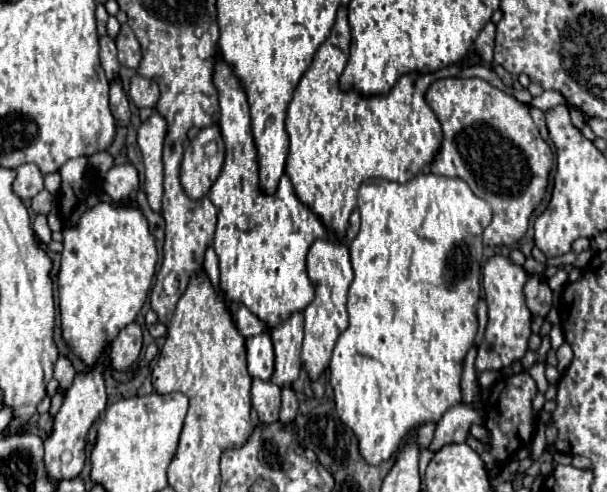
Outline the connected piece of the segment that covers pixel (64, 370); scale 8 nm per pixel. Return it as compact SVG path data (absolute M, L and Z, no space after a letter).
M60 357L58 363L56 363L56 367L54 367L54 379L60 383L62 395L70 389L72 381L74 381L74 375L76 375L76 373L74 373L74 367L72 367L70 359L68 359L68 357Z

